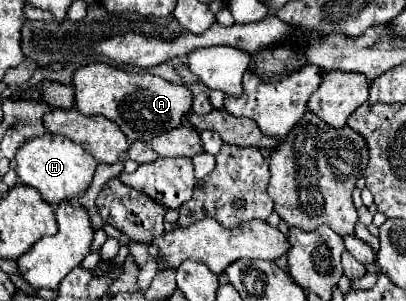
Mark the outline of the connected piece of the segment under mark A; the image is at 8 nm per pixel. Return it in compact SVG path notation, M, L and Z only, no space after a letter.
M104 62L82 66L72 76L74 108L82 114L100 114L116 122L128 140L150 142L160 132L178 128L182 116L192 108L192 92L182 84L172 84L152 74L132 74L120 68L112 68Z

